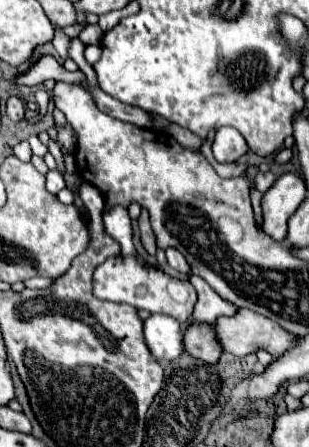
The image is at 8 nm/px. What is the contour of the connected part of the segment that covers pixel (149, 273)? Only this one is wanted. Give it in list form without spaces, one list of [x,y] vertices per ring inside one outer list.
[[[140,255],[132,257],[110,257],[94,271],[94,297],[102,301],[114,301],[114,303],[128,303],[136,309],[146,309],[148,313],[162,313],[170,315],[180,323],[186,323],[194,311],[194,305],[198,301],[196,289],[190,281],[180,281],[164,273],[156,267],[144,267]]]

